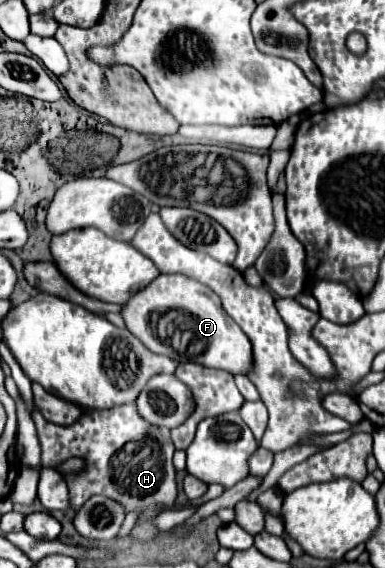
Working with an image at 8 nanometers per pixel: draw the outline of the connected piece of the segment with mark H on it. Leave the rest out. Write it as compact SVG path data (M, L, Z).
M134 403L118 405L112 409L90 409L84 411L78 421L72 425L56 425L46 421L38 409L34 409L32 419L38 429L38 439L42 445L42 467L60 467L66 459L70 457L80 457L84 459L86 467L80 473L64 473L62 477L66 479L66 485L70 489L70 507L76 509L80 507L90 495L106 495L118 503L124 505L126 511L134 509L146 509L146 507L174 507L176 503L176 469L172 465L172 455L174 455L174 445L170 439L170 429L166 427L154 427L146 423L138 413Z

